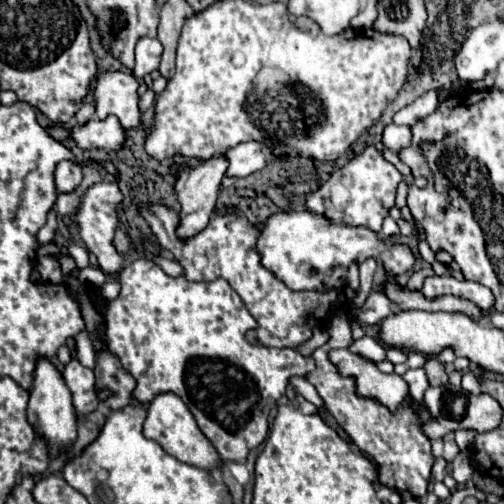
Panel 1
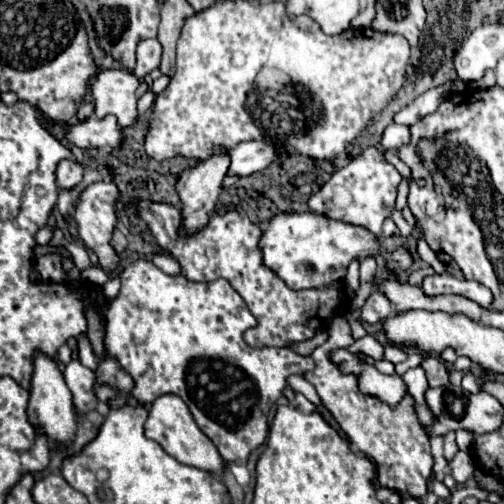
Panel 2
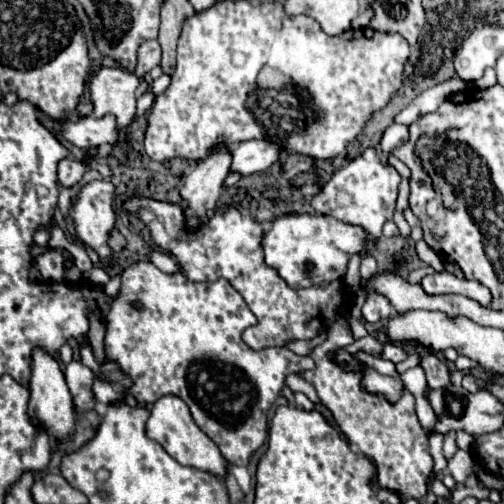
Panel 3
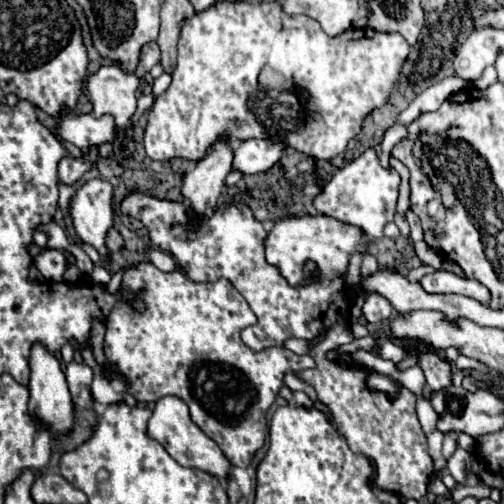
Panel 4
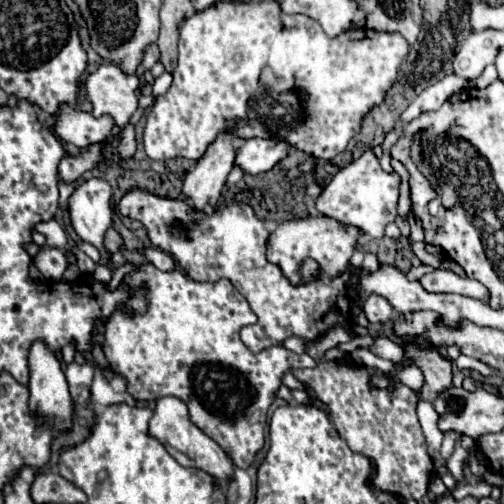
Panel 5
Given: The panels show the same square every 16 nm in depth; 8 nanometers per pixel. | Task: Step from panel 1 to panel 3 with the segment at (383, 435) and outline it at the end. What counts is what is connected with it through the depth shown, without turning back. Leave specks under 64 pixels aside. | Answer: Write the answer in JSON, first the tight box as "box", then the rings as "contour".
{"box":[302,354,434,498],"contour":[[[314,354],[314,362],[316,368],[304,372],[302,378],[314,384],[322,404],[332,412],[340,432],[348,436],[350,448],[368,456],[376,464],[378,486],[394,490],[404,498],[424,498],[434,462],[428,450],[428,436],[414,412],[414,396],[404,392],[400,402],[392,406],[380,396],[364,394],[360,388],[360,374],[344,372],[326,356]]]}

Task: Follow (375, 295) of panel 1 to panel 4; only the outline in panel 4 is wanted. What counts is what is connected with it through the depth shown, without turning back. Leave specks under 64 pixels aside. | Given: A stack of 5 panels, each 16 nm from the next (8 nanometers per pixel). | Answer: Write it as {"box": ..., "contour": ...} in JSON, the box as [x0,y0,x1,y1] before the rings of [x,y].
{"box":[362,292,394,322],"contour":[[[372,292],[372,294],[366,298],[364,306],[362,306],[362,316],[364,316],[368,322],[390,320],[392,314],[394,314],[394,308],[390,306],[390,302],[388,302],[384,296],[376,294],[376,292]]]}

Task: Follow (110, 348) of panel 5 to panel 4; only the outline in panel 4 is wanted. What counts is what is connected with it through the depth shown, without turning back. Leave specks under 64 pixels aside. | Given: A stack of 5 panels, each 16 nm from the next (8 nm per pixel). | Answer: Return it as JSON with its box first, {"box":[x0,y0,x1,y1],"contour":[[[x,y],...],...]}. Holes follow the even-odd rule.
{"box":[104,262,314,468],"contour":[[[140,262],[132,264],[122,276],[122,298],[106,316],[104,344],[106,358],[112,364],[118,364],[118,370],[130,380],[128,392],[138,402],[156,402],[164,394],[182,398],[198,428],[220,446],[230,464],[242,468],[250,464],[254,452],[262,448],[266,440],[266,412],[278,398],[278,392],[284,386],[284,376],[294,370],[300,372],[314,368],[314,360],[310,356],[298,356],[286,348],[264,348],[260,352],[252,352],[240,338],[244,326],[252,324],[250,320],[244,320],[250,316],[252,310],[246,300],[224,278],[216,282],[192,282],[180,270],[166,274],[152,262]],[[134,298],[144,302],[144,312],[132,308]]]}

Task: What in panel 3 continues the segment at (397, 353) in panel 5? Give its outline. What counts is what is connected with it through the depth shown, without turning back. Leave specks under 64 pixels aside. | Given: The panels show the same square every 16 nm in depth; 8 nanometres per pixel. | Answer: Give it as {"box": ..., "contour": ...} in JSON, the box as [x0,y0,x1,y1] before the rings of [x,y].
{"box":[384,342,406,364],"contour":[[[384,342],[384,358],[390,360],[390,362],[394,362],[394,364],[398,364],[398,362],[406,360],[406,354],[404,354],[404,350],[400,346]]]}

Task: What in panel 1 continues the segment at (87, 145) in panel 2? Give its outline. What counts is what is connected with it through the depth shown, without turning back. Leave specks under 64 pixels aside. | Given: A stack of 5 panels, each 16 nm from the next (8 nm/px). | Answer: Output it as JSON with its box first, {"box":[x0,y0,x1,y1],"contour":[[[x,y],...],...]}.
{"box":[70,116,126,152],"contour":[[[108,116],[106,120],[94,118],[86,126],[76,126],[70,136],[82,150],[104,148],[118,152],[126,142],[126,130],[116,116]]]}

